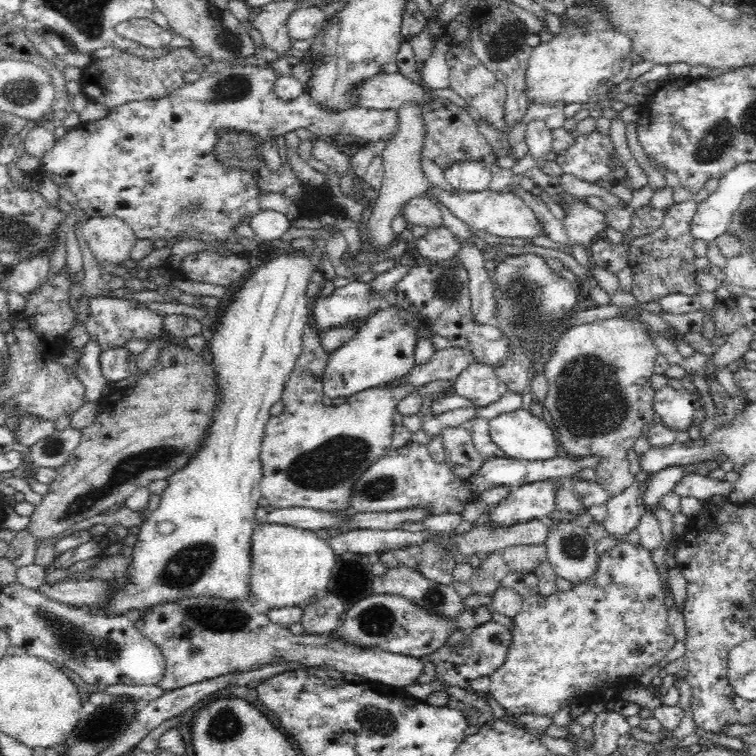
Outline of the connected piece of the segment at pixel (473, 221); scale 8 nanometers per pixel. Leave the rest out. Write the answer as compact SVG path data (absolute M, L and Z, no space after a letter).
M431 185L426 193L438 197L438 201L444 203L444 206L447 206L456 217L472 229L484 230L484 232L500 236L500 238L526 239L536 238L536 236L544 234L544 227L542 227L535 212L521 198L507 190L496 192L486 189L480 192L464 192L456 189L456 192L453 193Z

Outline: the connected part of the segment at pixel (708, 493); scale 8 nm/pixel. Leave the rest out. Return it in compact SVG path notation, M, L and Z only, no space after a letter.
M698 473L684 475L673 488L673 491L681 497L692 496L692 498L705 500L715 494L728 498L728 494L733 490L734 485L725 479L717 480L709 475L705 476Z

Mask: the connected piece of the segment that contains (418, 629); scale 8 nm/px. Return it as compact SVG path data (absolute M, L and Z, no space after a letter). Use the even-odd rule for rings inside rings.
M371 594L358 600L344 614L342 627L328 635L336 637L338 641L352 643L360 647L378 647L392 654L404 654L422 658L445 644L445 640L456 629L472 630L492 620L493 609L483 605L466 607L456 618L445 618L439 614L428 612L405 598L398 595Z

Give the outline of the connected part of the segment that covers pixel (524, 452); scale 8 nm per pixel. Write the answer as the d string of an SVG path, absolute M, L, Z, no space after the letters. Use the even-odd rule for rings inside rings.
M519 409L491 418L489 425L490 436L502 456L525 461L542 461L550 460L562 454L557 444L554 428L546 414L538 416L524 409Z

